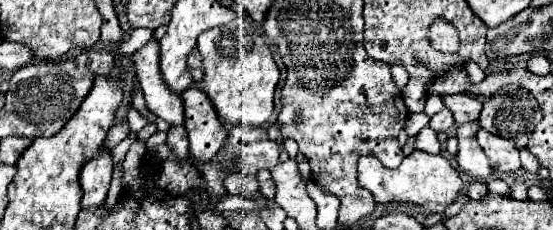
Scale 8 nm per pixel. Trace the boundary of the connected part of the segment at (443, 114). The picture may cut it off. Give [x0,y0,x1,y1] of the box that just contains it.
[429,109,455,131]

